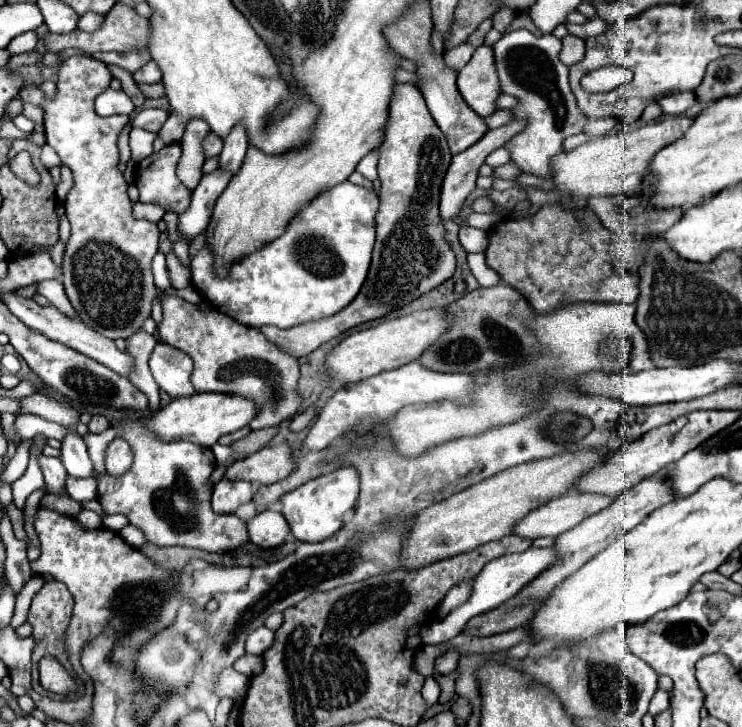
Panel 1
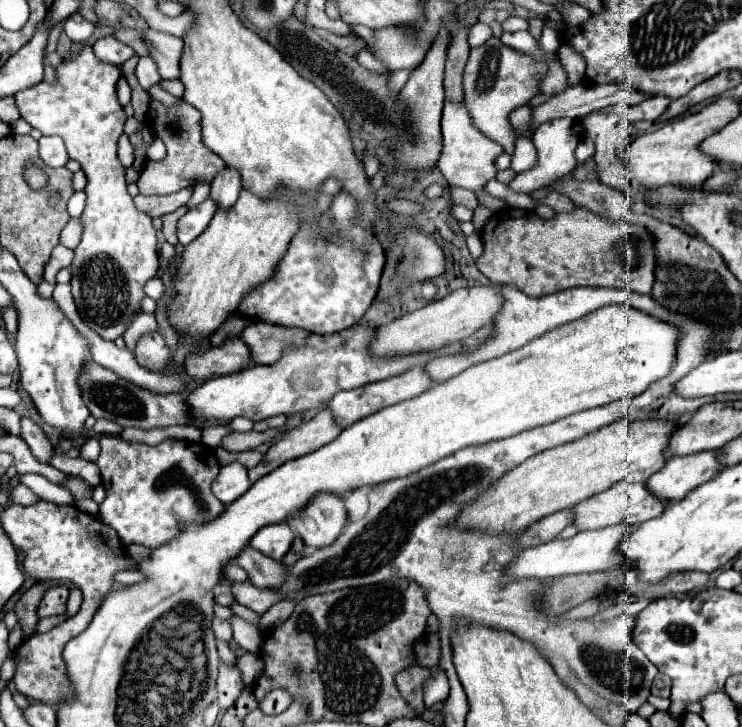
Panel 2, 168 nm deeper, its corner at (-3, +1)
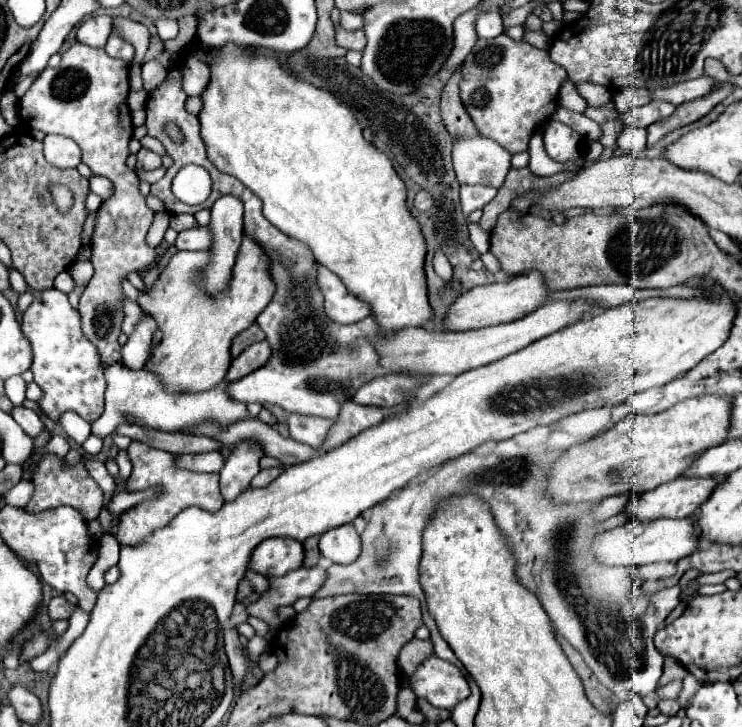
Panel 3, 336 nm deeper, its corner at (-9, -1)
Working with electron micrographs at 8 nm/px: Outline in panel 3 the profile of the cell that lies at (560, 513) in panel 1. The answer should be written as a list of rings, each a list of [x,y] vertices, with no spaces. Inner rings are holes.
[[[681,477],[663,483],[657,489],[643,493],[637,501],[631,501],[627,513],[631,515],[631,519],[637,521],[651,521],[655,517],[671,517],[671,519],[689,517],[703,503],[707,503],[707,497],[711,497],[719,481],[721,481],[719,477],[711,479]]]

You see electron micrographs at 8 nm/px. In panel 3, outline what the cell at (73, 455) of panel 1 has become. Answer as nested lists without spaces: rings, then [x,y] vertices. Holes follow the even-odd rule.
[[[49,289],[43,293],[33,291],[33,295],[35,295],[33,305],[29,305],[29,309],[23,313],[21,329],[33,347],[31,371],[35,375],[35,383],[43,389],[43,399],[39,401],[39,407],[53,421],[59,421],[59,415],[65,411],[75,411],[85,421],[93,423],[103,413],[103,393],[105,393],[103,369],[99,369],[99,353],[95,353],[95,345],[91,345],[91,341],[85,341],[83,331],[79,329],[79,315],[69,305],[65,293],[61,293],[59,289]]]

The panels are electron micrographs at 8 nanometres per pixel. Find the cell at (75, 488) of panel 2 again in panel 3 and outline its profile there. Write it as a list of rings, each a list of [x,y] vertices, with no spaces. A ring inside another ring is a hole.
[[[43,455],[41,461],[37,463],[37,469],[31,477],[31,483],[35,485],[35,493],[31,501],[27,503],[25,511],[35,513],[35,511],[45,511],[49,507],[59,507],[59,505],[71,505],[75,507],[87,521],[97,519],[101,509],[105,507],[105,493],[99,489],[99,485],[91,479],[91,475],[85,469],[85,457],[81,457],[79,463],[67,465],[63,457],[57,455]]]

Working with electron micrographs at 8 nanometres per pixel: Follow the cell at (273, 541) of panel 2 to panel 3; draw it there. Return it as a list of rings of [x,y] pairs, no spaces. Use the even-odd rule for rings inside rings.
[[[275,537],[263,541],[251,555],[249,567],[263,577],[283,577],[285,573],[303,565],[303,545],[289,537]]]

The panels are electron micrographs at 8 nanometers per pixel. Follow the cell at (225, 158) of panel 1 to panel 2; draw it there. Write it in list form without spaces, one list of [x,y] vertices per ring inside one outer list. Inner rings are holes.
[[[225,167],[225,171],[221,171],[213,181],[211,181],[211,199],[223,207],[223,209],[229,209],[239,193],[241,193],[243,185],[241,185],[241,175],[239,171],[233,171],[233,167]]]

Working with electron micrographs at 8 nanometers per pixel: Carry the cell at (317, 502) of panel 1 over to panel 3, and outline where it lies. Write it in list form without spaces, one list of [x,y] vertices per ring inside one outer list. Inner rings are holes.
[[[341,525],[339,529],[331,529],[321,535],[319,549],[321,555],[331,559],[333,563],[349,565],[361,553],[361,539],[353,525]]]

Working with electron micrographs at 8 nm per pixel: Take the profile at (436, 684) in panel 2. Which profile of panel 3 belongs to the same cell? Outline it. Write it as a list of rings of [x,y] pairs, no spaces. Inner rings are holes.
[[[437,655],[427,657],[409,677],[409,681],[417,697],[427,699],[437,709],[447,711],[451,711],[471,693],[463,673],[453,663],[443,661]]]

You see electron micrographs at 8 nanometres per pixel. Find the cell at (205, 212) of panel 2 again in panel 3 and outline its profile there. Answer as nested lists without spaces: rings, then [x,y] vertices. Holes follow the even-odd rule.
[[[195,227],[189,231],[181,231],[175,239],[175,247],[179,251],[203,251],[211,245],[211,235],[207,227]]]

